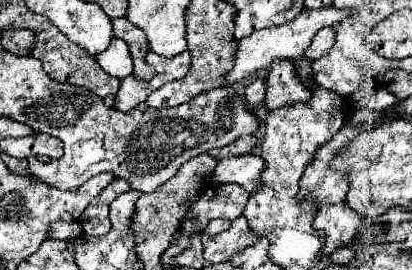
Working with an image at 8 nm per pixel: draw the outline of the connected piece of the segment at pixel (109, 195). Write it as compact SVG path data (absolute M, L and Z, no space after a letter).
M114 179L114 183L110 183L98 197L94 197L80 217L84 233L96 237L106 235L110 231L110 217L108 217L110 203L126 191L130 191L130 183L126 179Z

